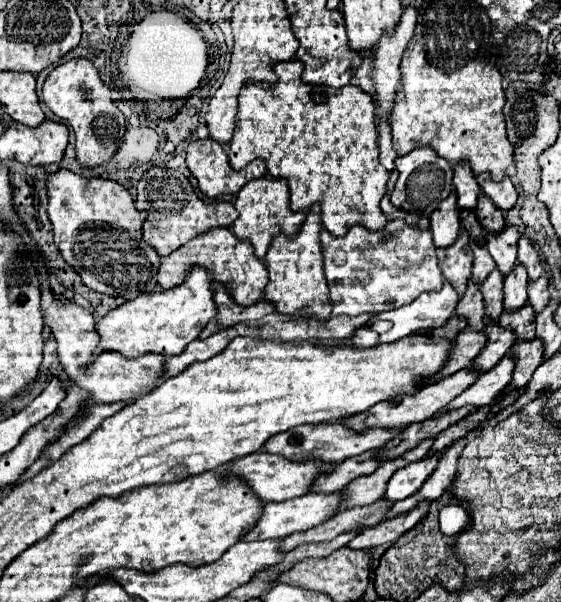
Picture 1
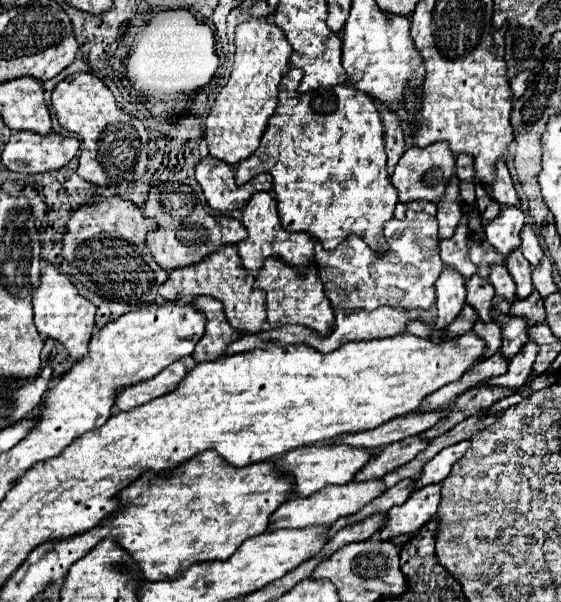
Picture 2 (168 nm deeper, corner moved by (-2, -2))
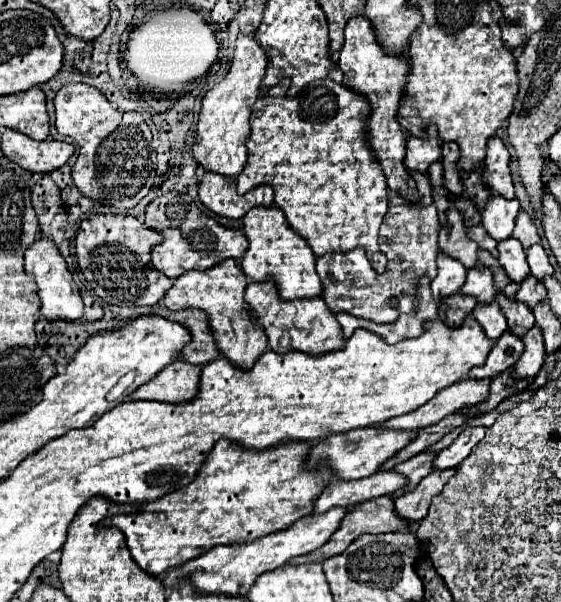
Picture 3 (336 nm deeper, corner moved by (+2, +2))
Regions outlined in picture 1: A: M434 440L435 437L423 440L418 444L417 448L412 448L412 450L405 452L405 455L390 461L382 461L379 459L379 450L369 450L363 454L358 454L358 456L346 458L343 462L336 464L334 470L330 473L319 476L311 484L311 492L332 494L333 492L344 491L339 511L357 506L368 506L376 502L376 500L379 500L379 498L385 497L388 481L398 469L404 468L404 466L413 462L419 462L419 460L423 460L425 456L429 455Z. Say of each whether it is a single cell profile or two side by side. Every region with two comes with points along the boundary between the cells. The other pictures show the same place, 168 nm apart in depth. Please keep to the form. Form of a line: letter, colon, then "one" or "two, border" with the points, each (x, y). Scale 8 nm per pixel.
A: two, border (382, 461), (371, 473), (355, 478), (344, 491)

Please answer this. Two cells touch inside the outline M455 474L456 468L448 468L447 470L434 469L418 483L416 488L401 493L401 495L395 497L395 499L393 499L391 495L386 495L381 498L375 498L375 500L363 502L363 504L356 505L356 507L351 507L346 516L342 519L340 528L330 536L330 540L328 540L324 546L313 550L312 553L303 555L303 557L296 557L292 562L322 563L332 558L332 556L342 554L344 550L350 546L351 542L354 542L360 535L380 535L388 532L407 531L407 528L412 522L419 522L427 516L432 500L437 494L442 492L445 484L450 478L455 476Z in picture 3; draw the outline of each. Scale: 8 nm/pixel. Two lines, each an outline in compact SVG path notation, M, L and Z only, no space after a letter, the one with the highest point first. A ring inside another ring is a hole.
M456 468L434 469L418 483L416 488L395 497L398 516L412 522L419 522L427 516L432 500L442 492L445 484L455 476Z
M391 495L382 496L381 498L375 498L375 500L363 502L363 504L351 507L346 516L342 519L340 528L330 536L330 540L324 544L324 546L313 550L312 553L305 554L303 557L296 557L293 559L293 563L311 563L311 562L325 562L336 556L342 554L351 542L354 542L360 535L372 534L380 535L388 532L403 532L407 531L410 526L409 520L398 516L395 509L395 499Z

